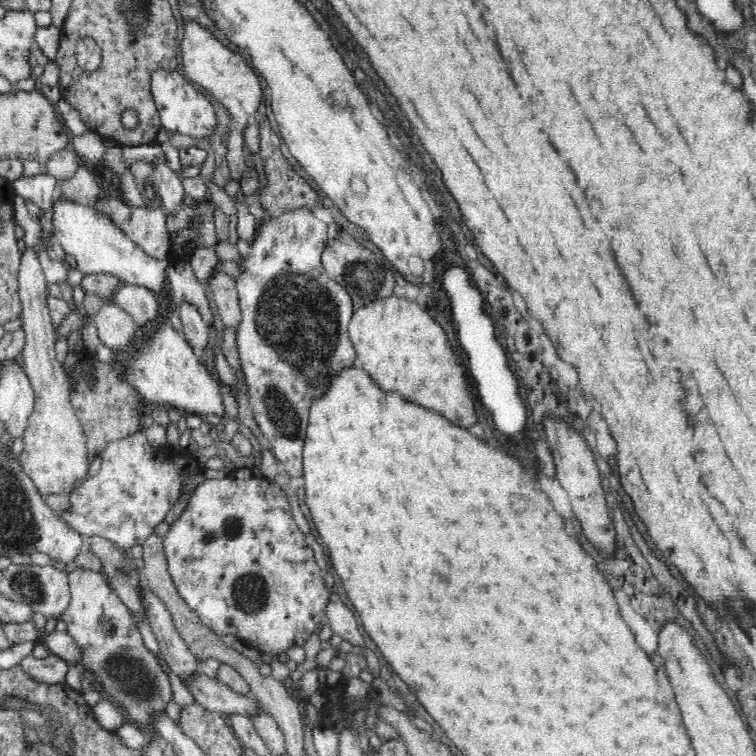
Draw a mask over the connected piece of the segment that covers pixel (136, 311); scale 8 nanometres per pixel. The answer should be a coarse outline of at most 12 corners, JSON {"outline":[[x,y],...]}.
{"outline":[[125,283],[110,302],[120,305],[137,328],[158,320],[150,289]]}

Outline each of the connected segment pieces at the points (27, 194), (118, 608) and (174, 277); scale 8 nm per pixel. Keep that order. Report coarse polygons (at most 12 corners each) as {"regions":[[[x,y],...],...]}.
{"regions":[[[43,171],[10,184],[16,195],[45,211],[53,204],[58,182]],[[102,573],[67,574],[60,619],[101,690],[155,734],[168,673]],[[191,265],[170,266],[168,296],[174,308],[185,299],[212,324],[206,287]]]}

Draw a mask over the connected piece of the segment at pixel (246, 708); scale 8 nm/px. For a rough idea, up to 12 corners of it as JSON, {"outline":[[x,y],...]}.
{"outline":[[200,669],[182,684],[203,708],[256,717],[259,702]]}

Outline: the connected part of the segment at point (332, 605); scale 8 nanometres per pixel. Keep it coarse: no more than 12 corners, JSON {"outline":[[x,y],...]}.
{"outline":[[330,598],[324,623],[333,633],[364,648],[356,616],[338,599]]}

